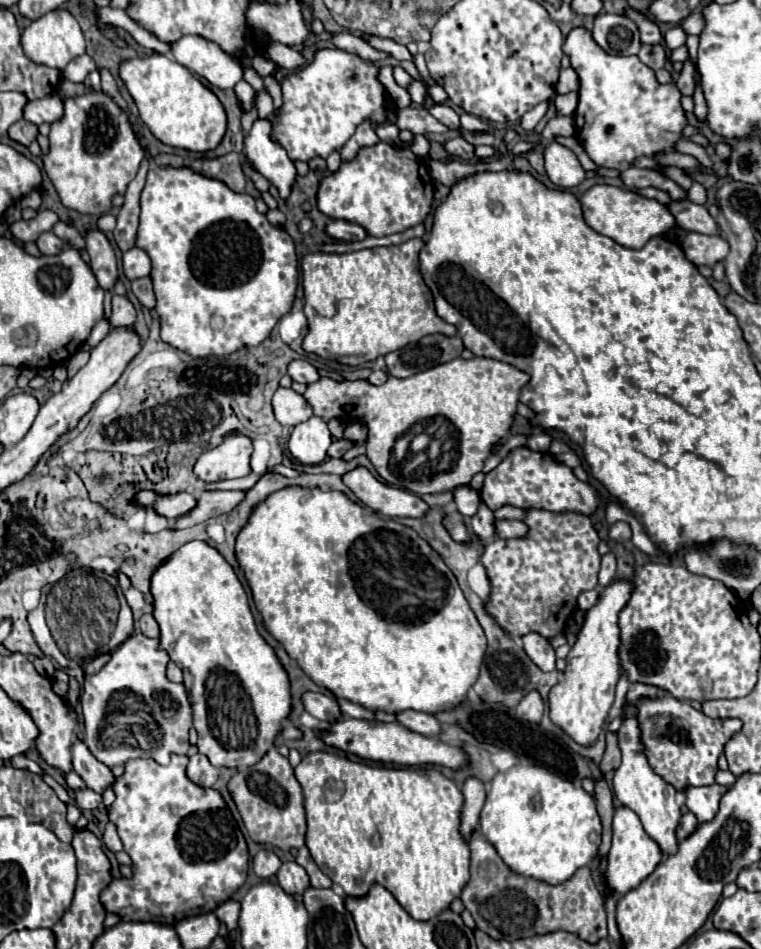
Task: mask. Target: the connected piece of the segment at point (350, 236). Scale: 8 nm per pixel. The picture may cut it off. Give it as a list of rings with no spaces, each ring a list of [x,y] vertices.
[[[329,221],[325,225],[325,231],[331,239],[335,241],[345,241],[345,243],[351,243],[351,241],[361,241],[367,237],[365,229],[355,225],[355,223],[349,223],[349,221]]]

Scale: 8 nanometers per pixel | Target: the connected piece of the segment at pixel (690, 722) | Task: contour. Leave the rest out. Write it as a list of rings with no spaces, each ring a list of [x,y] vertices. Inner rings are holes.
[[[675,697],[665,699],[645,699],[639,707],[639,723],[641,735],[645,743],[645,755],[649,765],[661,775],[667,783],[671,783],[677,791],[687,785],[713,785],[713,771],[717,771],[717,759],[723,753],[723,745],[727,739],[741,729],[741,721],[737,719],[711,719],[703,715],[699,709],[693,709],[689,703],[681,703]],[[673,725],[675,735],[669,735],[667,729]],[[679,735],[685,735],[685,741],[677,741]]]

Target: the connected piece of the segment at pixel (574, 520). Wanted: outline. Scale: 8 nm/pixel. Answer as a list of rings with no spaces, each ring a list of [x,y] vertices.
[[[527,509],[527,525],[529,535],[525,539],[497,539],[491,545],[485,545],[483,565],[491,579],[491,597],[485,605],[487,611],[497,619],[497,623],[509,635],[525,635],[529,631],[537,631],[543,637],[551,639],[557,633],[565,631],[565,621],[577,609],[577,595],[587,589],[595,589],[599,579],[601,555],[597,551],[599,537],[591,525],[591,519],[585,515],[553,515],[549,511],[533,511]]]

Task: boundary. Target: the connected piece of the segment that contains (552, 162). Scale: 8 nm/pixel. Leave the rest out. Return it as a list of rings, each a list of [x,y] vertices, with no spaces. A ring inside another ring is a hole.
[[[553,141],[543,149],[543,155],[545,155],[545,171],[555,185],[569,189],[585,179],[585,169],[581,167],[577,155],[571,149]]]

